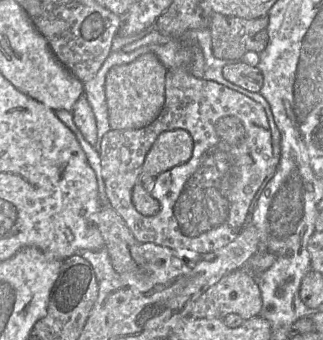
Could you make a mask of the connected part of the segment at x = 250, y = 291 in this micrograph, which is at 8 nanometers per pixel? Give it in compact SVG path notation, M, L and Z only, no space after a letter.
M237 269L205 290L193 303L188 316L223 319L228 314L238 314L247 320L259 315L261 305L255 279Z

